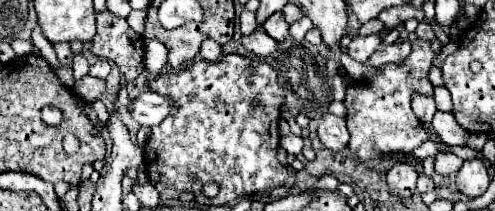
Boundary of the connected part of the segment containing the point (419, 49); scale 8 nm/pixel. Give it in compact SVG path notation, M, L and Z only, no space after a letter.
M415 40L405 64L385 64L377 75L347 88L343 104L347 108L347 128L351 134L349 150L353 154L361 160L381 160L387 154L411 154L429 140L429 134L411 110L411 92L433 94L433 84L429 82L433 56L435 52L425 40Z

